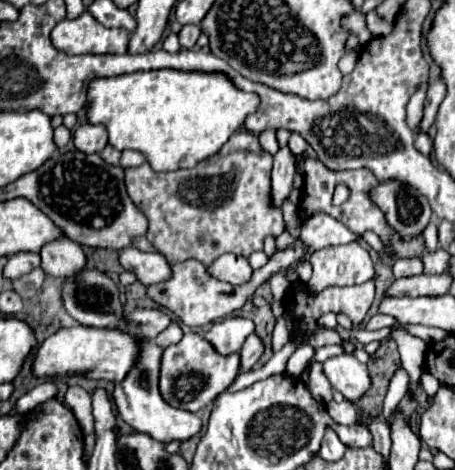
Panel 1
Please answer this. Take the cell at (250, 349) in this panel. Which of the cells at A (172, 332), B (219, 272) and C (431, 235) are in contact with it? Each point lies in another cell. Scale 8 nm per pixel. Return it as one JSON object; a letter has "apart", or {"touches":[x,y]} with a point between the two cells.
{"A":"apart","B":"apart","C":"apart"}

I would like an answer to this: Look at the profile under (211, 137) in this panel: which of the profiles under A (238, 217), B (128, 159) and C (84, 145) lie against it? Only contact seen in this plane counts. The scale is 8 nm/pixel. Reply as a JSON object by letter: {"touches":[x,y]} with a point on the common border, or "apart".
{"A":{"touches":[197,163]},"B":{"touches":[136,150]},"C":{"touches":[105,128]}}

